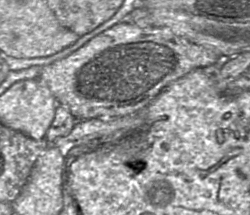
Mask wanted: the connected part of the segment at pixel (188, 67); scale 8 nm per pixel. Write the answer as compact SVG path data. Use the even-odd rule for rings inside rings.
M119 22L97 35L67 57L42 67L39 80L76 120L117 118L145 108L169 84L194 69L219 65L222 56L215 50L177 36L167 28L138 27Z

